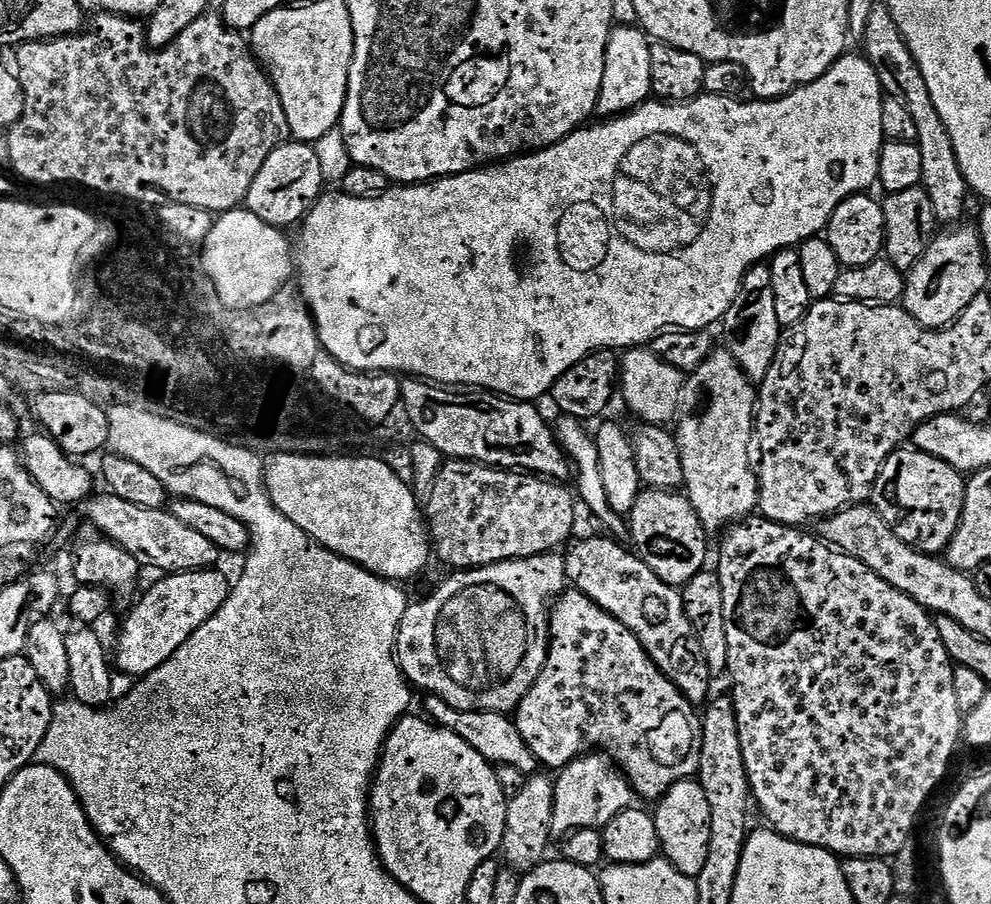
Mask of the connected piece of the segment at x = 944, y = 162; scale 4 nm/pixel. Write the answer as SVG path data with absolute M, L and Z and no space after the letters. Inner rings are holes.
M877 3L870 14L870 22L866 26L862 49L863 55L874 66L878 74L880 87L887 95L898 98L910 118L914 118L917 128L916 145L922 154L921 185L929 195L933 214L944 226L956 226L964 216L964 207L968 204L970 189L962 174L962 166L958 166L958 154L954 150L954 142L950 138L950 130L946 130L946 122L942 122L942 114L934 107L934 98L930 98L930 86L926 86L926 78L922 78L922 70L918 70L918 62L914 62L914 54L910 54L910 46L906 46L906 38L898 30L890 10L884 3Z

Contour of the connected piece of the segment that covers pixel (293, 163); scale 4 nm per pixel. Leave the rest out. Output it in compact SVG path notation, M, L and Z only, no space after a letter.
M289 142L281 148L275 148L266 162L262 162L262 170L258 170L258 176L254 182L250 182L250 188L244 195L243 207L267 224L299 225L325 188L326 181L315 147L308 142Z

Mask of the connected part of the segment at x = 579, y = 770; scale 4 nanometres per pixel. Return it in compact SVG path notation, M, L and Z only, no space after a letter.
M600 754L579 756L577 760L572 760L559 769L554 781L551 835L556 838L567 838L587 828L602 830L616 819L619 812L634 804L634 793L628 781Z

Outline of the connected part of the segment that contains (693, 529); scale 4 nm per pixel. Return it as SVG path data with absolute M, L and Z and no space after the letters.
M643 489L629 511L628 523L637 555L667 584L683 585L705 569L708 534L685 495L669 489Z

